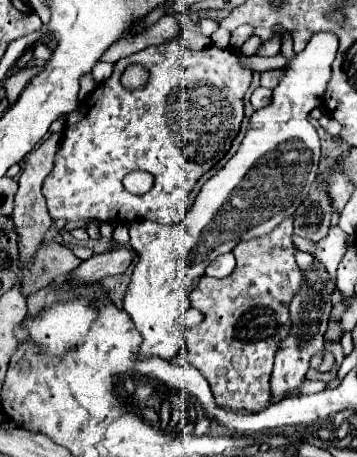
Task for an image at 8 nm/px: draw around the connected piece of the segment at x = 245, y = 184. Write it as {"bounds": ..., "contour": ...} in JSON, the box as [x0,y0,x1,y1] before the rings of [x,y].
{"bounds":[124,31,338,361],"contour":[[[322,31],[312,35],[302,53],[294,55],[294,59],[286,65],[282,81],[274,89],[272,103],[252,115],[250,127],[238,153],[224,165],[224,169],[220,169],[210,181],[204,183],[194,207],[188,211],[186,219],[180,225],[160,225],[154,221],[136,221],[130,225],[130,245],[140,253],[140,259],[134,267],[130,285],[124,295],[124,311],[132,317],[136,331],[142,335],[142,345],[136,359],[142,361],[154,355],[162,359],[172,359],[184,343],[182,307],[186,309],[190,305],[194,279],[200,279],[204,275],[204,269],[212,259],[232,251],[234,245],[238,245],[240,241],[270,233],[286,217],[294,215],[296,207],[308,195],[318,175],[320,161],[320,139],[316,129],[310,125],[308,115],[314,107],[322,105],[322,95],[330,81],[330,63],[334,61],[336,51],[338,37],[334,33]]]}

